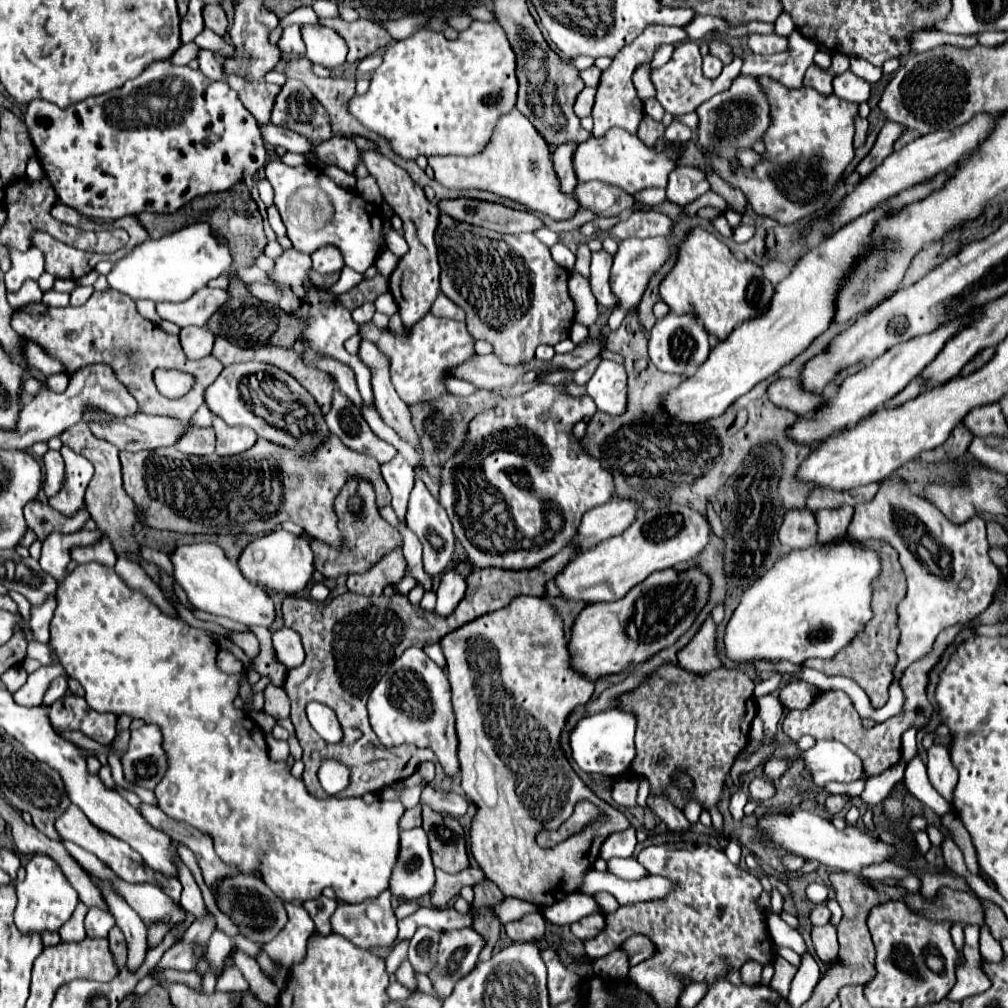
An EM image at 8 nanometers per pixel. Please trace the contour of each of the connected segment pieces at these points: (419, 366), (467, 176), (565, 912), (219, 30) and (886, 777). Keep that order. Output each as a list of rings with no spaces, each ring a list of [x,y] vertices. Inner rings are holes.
[[[427,313],[427,317],[423,317],[423,321],[419,321],[419,325],[415,325],[415,329],[411,329],[407,337],[393,335],[389,329],[381,331],[373,323],[361,325],[359,333],[369,341],[377,341],[379,349],[383,349],[387,357],[391,357],[391,381],[395,385],[395,391],[407,405],[419,401],[435,401],[435,397],[447,393],[441,377],[449,373],[451,365],[461,365],[463,361],[467,361],[467,357],[475,355],[475,339],[469,337],[465,323],[441,319],[431,313]]]
[[[517,109],[499,117],[493,135],[481,153],[475,153],[471,157],[459,157],[459,155],[429,157],[429,165],[435,171],[435,179],[445,187],[491,191],[499,197],[513,199],[525,205],[527,209],[539,211],[555,221],[567,221],[575,217],[575,213],[581,207],[573,195],[565,195],[561,191],[551,161],[551,145]]]
[[[575,893],[575,897],[565,897],[563,901],[557,901],[555,905],[541,909],[541,915],[553,925],[573,923],[589,913],[603,913],[603,911],[595,901],[595,897],[585,893]]]
[[[205,5],[203,17],[205,17],[205,27],[207,27],[207,29],[215,31],[215,33],[221,35],[221,37],[225,35],[229,21],[227,21],[227,17],[225,17],[225,11],[223,11],[219,5]]]
[[[901,759],[901,763],[895,765],[895,769],[889,769],[887,773],[881,773],[879,777],[867,779],[867,787],[861,793],[861,801],[867,807],[875,807],[877,803],[881,803],[891,793],[895,783],[899,783],[903,779],[903,771],[905,771],[905,765],[903,765],[903,759]]]

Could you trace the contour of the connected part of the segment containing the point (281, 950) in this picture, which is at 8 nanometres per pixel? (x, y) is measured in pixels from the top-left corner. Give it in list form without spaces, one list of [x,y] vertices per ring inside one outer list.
[[[285,903],[285,905],[287,905],[289,921],[287,921],[283,933],[279,933],[263,949],[267,951],[267,955],[271,959],[279,961],[281,965],[285,965],[289,969],[289,965],[303,961],[307,937],[313,933],[315,925],[303,907],[295,907],[291,903]]]

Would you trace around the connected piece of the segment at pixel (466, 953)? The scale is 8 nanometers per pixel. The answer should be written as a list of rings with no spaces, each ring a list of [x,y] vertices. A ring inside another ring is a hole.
[[[457,929],[443,933],[439,939],[439,953],[435,967],[427,973],[433,983],[435,995],[445,1001],[455,983],[463,979],[477,963],[479,951],[483,949],[483,939],[475,929]]]

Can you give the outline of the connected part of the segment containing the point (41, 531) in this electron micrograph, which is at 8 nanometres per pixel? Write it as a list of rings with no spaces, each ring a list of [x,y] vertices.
[[[29,501],[25,505],[25,519],[27,525],[37,533],[39,541],[45,541],[49,533],[75,533],[77,529],[83,527],[83,523],[89,519],[87,507],[83,507],[75,517],[67,519],[61,513],[55,513],[49,505],[41,501]]]

